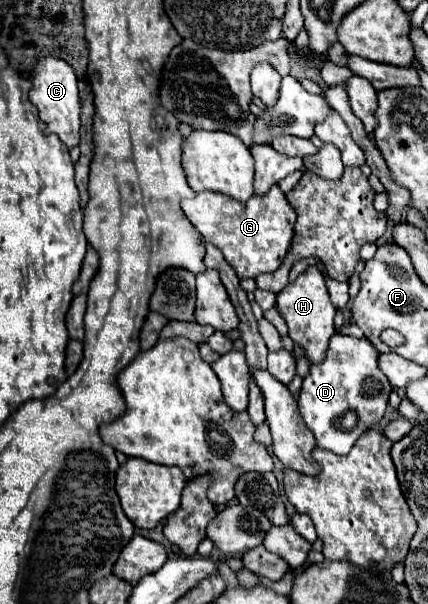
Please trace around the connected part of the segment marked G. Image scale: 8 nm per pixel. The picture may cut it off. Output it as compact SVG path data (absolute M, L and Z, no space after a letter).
M273 186L263 196L251 196L247 202L237 202L219 192L197 192L195 198L181 200L181 210L205 242L211 242L223 252L227 264L239 278L255 278L263 272L275 272L293 238L295 210L289 206L279 186Z

